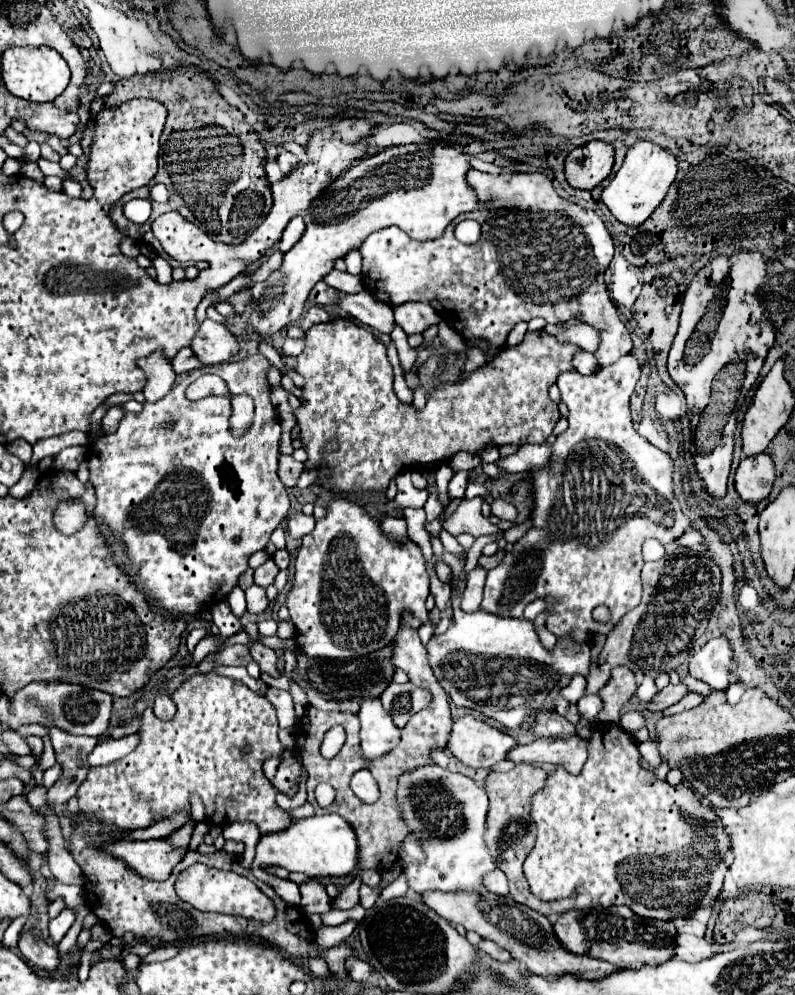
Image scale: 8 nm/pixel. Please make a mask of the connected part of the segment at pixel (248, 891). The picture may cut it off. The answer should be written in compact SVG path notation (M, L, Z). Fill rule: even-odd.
M195 864L179 874L179 878L207 878L207 880L177 880L175 890L181 894L181 900L193 904L197 910L209 912L223 912L223 914L237 914L249 920L271 922L275 918L273 902L247 878L243 878L233 871L222 871L209 868L205 864Z

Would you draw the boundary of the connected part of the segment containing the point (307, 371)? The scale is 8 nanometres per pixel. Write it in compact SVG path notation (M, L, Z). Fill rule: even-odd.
M333 314L329 322L325 324L317 324L313 326L307 334L307 346L305 350L297 356L297 372L305 378L305 388L303 388L303 396L307 398L307 404L305 406L299 406L297 408L297 422L301 426L301 440L305 444L305 450L309 454L309 460L307 460L307 468L311 466L319 466L321 462L327 462L329 464L329 472L331 472L331 478L329 482L323 482L325 488L331 488L331 490L341 490L341 492L385 492L389 482L405 472L405 470L431 470L431 468L437 468L439 464L445 464L449 462L457 452L465 450L465 452L471 452L471 454L477 454L481 452L485 446L503 446L503 444L515 444L515 446L523 446L523 444L541 444L547 440L547 436L553 432L555 424L559 422L561 414L559 414L559 406L549 398L549 388L557 382L557 376L561 372L567 372L567 370L573 370L571 366L571 358L573 354L577 352L577 346L573 344L559 344L553 336L549 336L547 332L527 332L525 334L525 340L519 344L519 346L507 346L503 348L493 360L489 360L487 364L483 364L481 368L477 368L473 374L469 374L467 380L457 380L453 384L443 384L439 386L435 392L431 392L429 400L427 400L427 406L423 410L415 410L413 406L409 404L403 404L397 400L393 389L394 374L393 368L389 360L387 360L387 350L383 346L381 340L377 340L371 330L363 328L363 326L357 326L351 318L347 316L339 316L339 314ZM329 440L337 440L339 442L339 450L337 452L323 452L323 444L329 442Z

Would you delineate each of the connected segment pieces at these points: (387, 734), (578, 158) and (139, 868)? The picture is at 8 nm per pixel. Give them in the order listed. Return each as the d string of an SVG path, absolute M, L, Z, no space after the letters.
M379 698L361 702L361 750L367 760L379 758L399 744L399 728L381 706Z
M589 142L587 146L571 150L565 158L565 178L577 190L593 190L611 174L611 168L613 168L613 146L605 142Z
M123 840L121 844L105 844L105 850L117 856L119 860L125 860L127 866L131 866L135 872L149 880L167 880L173 872L173 868L185 858L189 848L177 848L169 844L167 840Z

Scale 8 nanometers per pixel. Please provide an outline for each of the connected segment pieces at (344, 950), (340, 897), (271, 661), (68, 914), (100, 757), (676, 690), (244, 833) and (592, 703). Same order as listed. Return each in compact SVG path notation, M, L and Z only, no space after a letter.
M339 944L335 948L329 948L325 952L319 952L327 964L329 964L329 970L335 974L335 976L347 976L347 970L345 970L345 958L351 956L351 948L347 944Z
M356 876L355 879L337 895L334 906L341 910L354 907L359 902L359 889L361 884L361 878Z
M257 642L257 644L253 644L253 646L251 646L251 656L253 656L253 660L259 664L261 672L275 674L277 654L275 654L271 648L267 648L267 646L263 646L261 642Z
M65 908L65 910L61 910L61 914L57 918L53 918L49 922L49 934L51 934L51 938L53 938L55 944L61 942L61 938L65 936L65 932L71 928L73 920L75 920L75 912L69 910L69 908Z
M131 734L131 736L125 736L125 738L121 738L121 740L105 740L105 742L97 744L97 748L89 754L91 766L111 764L111 762L117 760L117 758L127 756L129 752L133 752L137 740L139 740L139 736L137 736L137 734Z
M669 684L667 688L659 690L659 692L653 696L651 702L645 702L645 704L643 704L643 710L649 710L649 712L663 712L663 710L669 708L671 704L679 702L685 694L689 694L687 688L685 688L685 684L677 684L677 686Z
M245 822L245 824L227 824L223 828L223 836L227 840L239 840L239 842L243 842L245 848L249 848L249 846L255 848L257 842L259 842L259 838L261 838L261 832L257 830L255 824Z
M583 696L583 698L577 702L577 706L579 706L581 716L593 720L593 718L597 716L597 712L601 712L601 698L599 698L599 696Z

